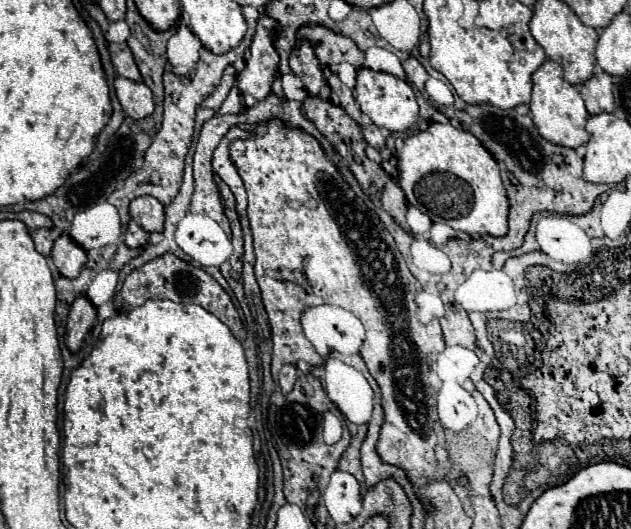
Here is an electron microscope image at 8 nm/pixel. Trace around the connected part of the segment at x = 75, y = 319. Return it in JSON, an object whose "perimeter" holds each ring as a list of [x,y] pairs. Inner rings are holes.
{"perimeter":[[[78,296],[70,308],[68,322],[66,322],[66,346],[72,354],[78,352],[86,332],[96,322],[96,308],[88,302],[86,296]]]}

